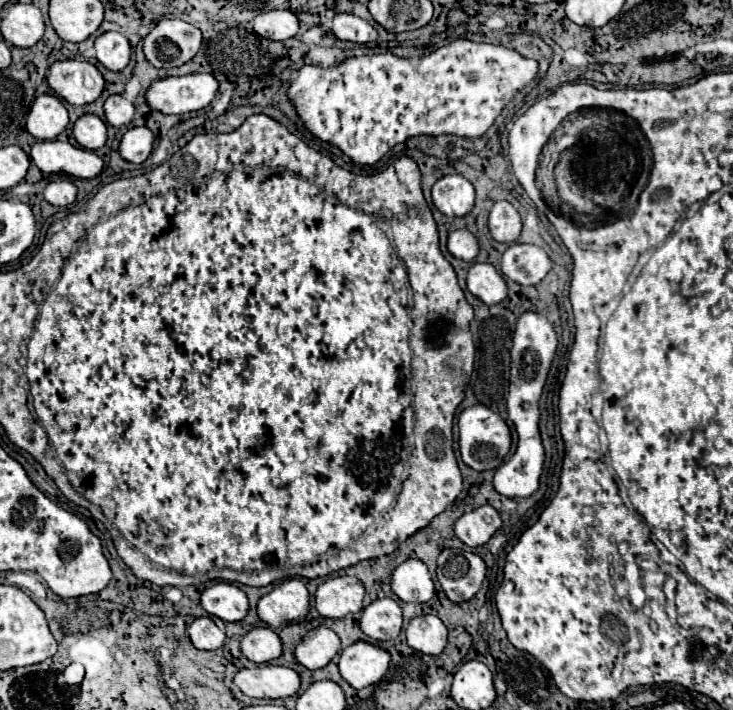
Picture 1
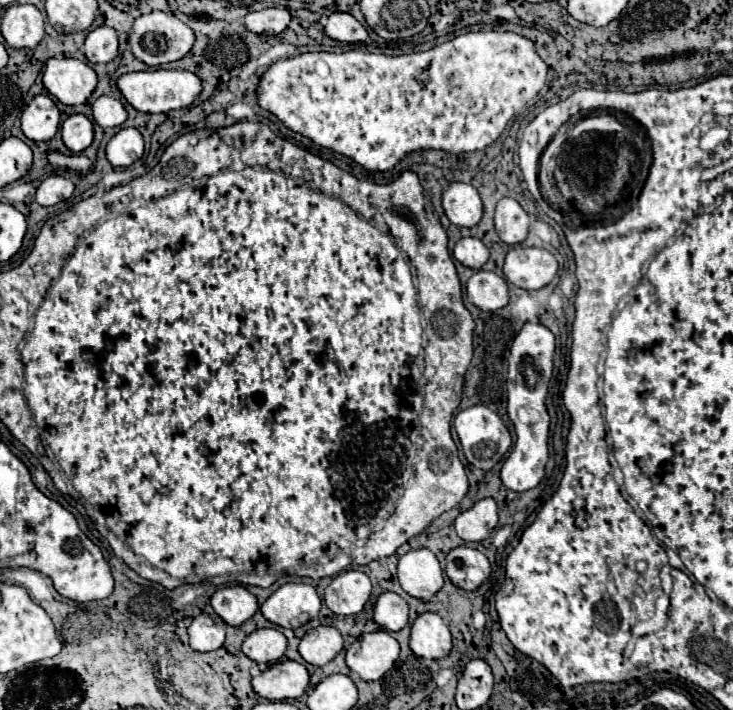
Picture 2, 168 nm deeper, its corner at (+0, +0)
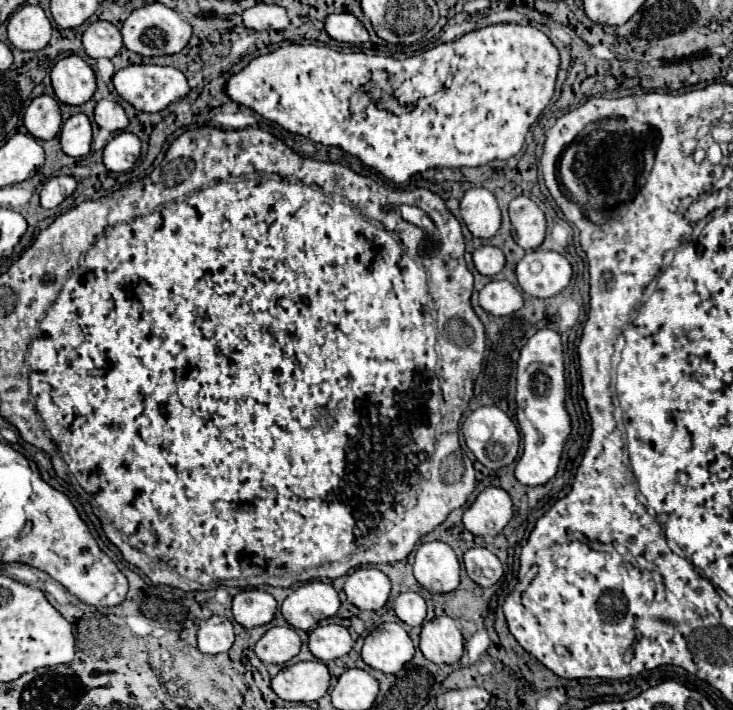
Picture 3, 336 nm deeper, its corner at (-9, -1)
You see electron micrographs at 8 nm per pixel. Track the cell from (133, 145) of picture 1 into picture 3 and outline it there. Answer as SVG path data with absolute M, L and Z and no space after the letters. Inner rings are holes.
M131 132L117 134L103 150L103 162L111 172L131 170L141 156L141 140Z

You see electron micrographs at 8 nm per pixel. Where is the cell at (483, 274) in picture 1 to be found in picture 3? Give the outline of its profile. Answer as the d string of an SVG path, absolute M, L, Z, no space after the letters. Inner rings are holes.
M491 280L479 292L479 304L485 312L493 316L509 316L523 306L519 290L507 280Z

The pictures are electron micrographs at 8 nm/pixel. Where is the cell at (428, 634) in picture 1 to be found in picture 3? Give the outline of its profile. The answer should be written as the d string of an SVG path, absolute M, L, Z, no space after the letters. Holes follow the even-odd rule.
M437 616L423 624L421 644L423 656L435 664L459 662L463 654L463 636L457 620L449 616Z

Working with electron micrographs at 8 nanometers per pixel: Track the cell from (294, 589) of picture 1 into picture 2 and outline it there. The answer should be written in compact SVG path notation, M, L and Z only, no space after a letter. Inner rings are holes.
M286 583L260 607L262 615L278 627L298 629L318 617L322 599L312 585Z

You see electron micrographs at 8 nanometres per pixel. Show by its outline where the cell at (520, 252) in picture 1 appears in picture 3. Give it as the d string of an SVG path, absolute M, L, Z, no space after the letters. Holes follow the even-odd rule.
M531 250L517 264L517 282L523 292L537 298L559 294L571 280L573 268L559 252Z

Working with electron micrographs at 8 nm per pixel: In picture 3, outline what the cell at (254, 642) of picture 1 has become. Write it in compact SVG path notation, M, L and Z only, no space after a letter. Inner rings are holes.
M271 628L255 644L255 654L265 664L285 664L299 654L301 640L293 628Z

